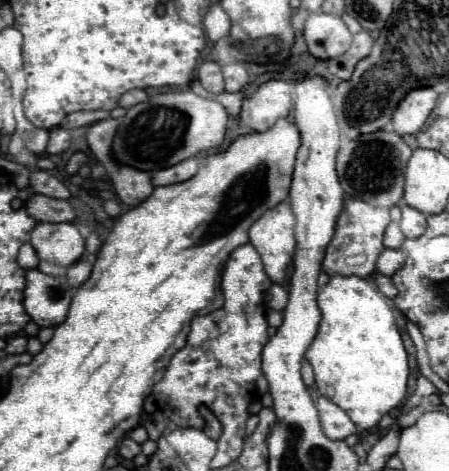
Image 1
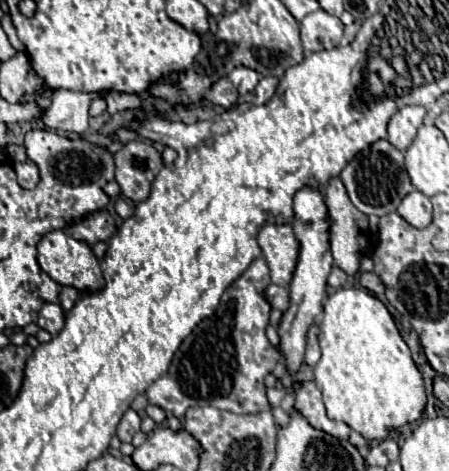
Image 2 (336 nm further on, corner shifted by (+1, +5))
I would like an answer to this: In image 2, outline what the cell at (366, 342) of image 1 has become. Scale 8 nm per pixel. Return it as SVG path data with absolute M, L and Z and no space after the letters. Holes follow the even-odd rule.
M339 289L325 301L325 313L321 325L321 359L315 365L315 383L323 393L327 415L333 421L347 423L353 431L369 441L387 439L393 429L417 421L427 405L423 377L411 359L407 343L401 339L395 321L387 307L371 293L363 289Z

